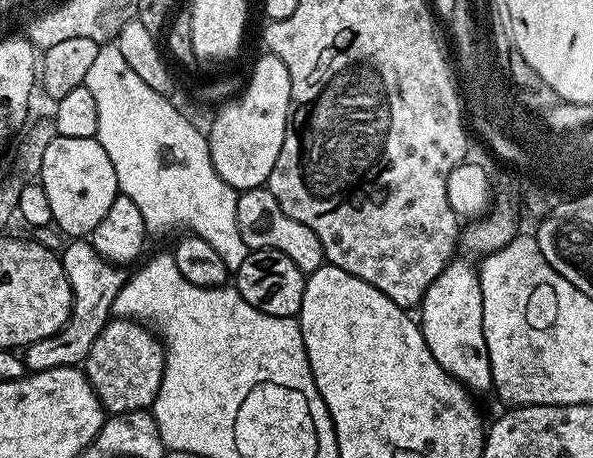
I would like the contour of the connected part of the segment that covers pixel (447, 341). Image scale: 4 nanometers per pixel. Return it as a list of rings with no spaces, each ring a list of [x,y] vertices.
[[[455,259],[450,261],[444,271],[440,271],[438,278],[428,287],[420,306],[420,324],[422,334],[428,343],[428,351],[432,351],[432,359],[444,367],[449,377],[456,378],[461,385],[475,394],[489,390],[493,386],[492,363],[488,359],[488,343],[484,343],[484,299],[478,282],[478,269],[468,262]]]

